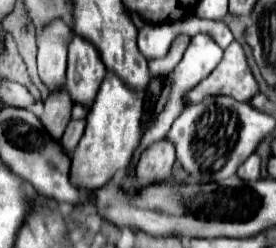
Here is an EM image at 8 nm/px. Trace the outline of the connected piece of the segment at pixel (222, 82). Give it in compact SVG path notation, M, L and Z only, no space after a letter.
M234 40L226 50L222 62L206 76L194 90L190 90L186 102L200 102L210 94L228 94L240 102L248 102L254 94L260 92L256 78L246 62L242 46Z

